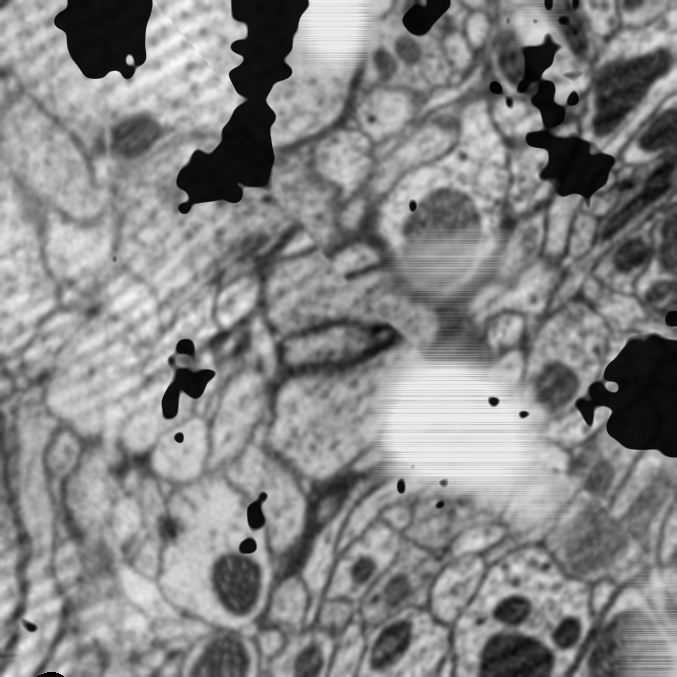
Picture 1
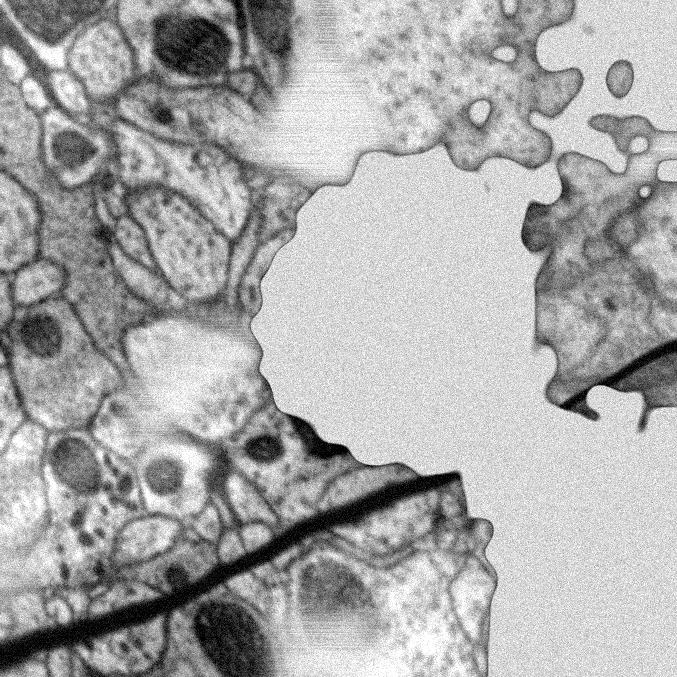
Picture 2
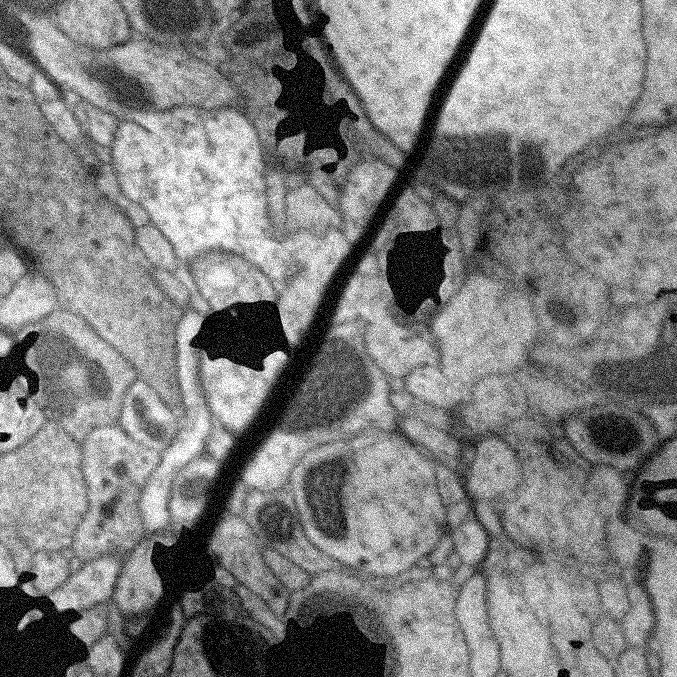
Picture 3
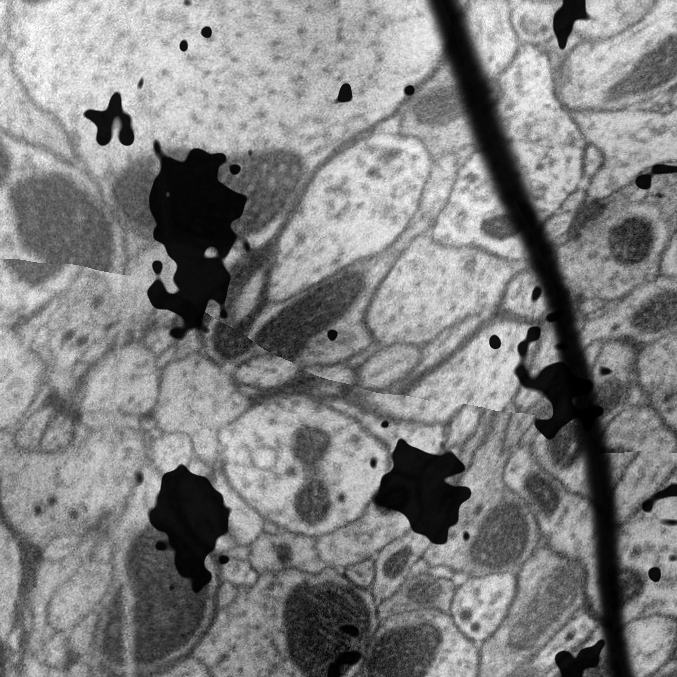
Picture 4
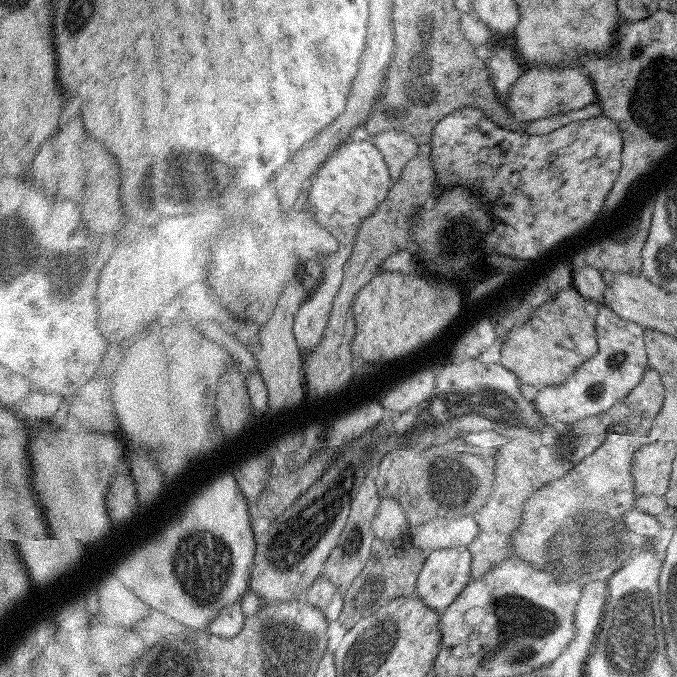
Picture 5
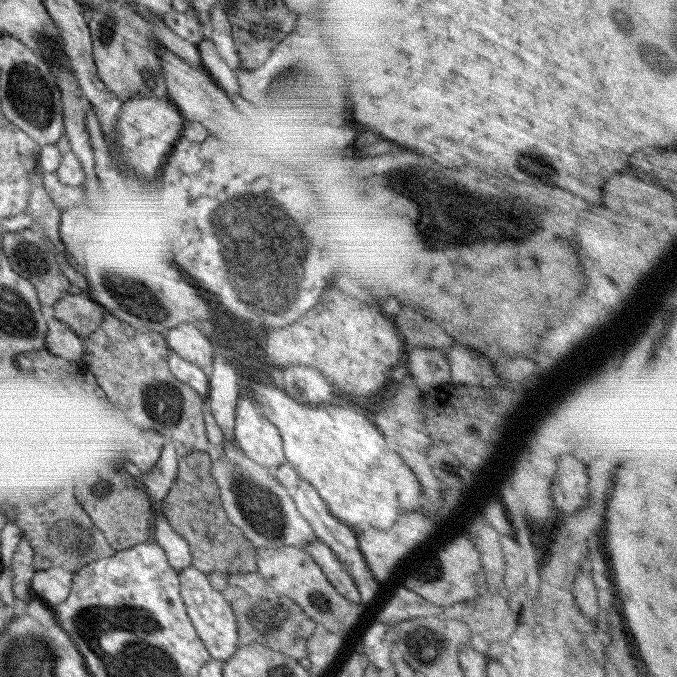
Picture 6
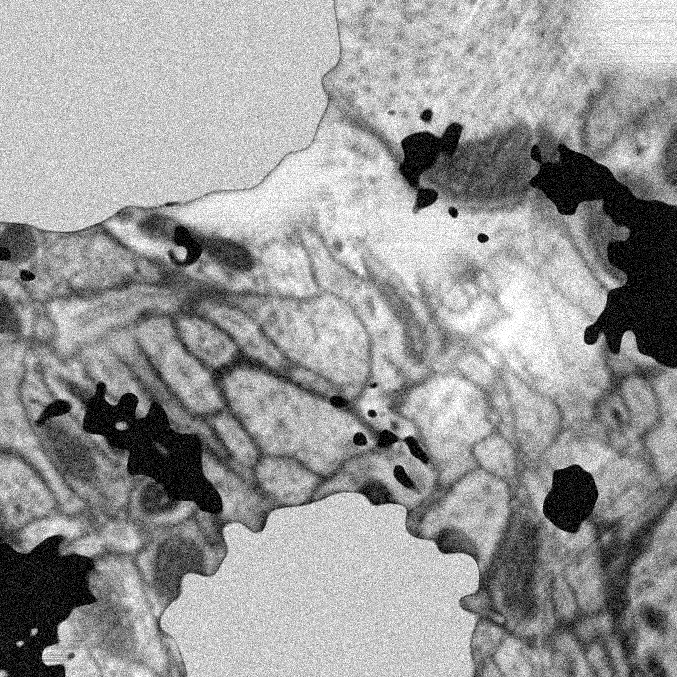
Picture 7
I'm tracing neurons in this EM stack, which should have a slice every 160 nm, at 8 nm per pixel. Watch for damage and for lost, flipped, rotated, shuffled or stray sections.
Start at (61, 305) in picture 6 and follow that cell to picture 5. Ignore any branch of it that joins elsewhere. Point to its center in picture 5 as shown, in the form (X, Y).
(637, 300)

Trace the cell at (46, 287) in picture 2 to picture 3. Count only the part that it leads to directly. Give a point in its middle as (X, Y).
(34, 298)

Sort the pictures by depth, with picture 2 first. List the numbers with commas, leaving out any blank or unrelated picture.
2, 3, 4, 7, 5, 1, 6

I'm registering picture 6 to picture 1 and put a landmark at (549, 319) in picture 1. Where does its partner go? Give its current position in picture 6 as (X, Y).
(138, 334)

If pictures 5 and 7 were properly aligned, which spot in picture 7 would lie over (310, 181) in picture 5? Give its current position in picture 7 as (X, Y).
(390, 172)

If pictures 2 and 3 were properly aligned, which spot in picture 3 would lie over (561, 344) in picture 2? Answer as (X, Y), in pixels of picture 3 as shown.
(525, 311)

